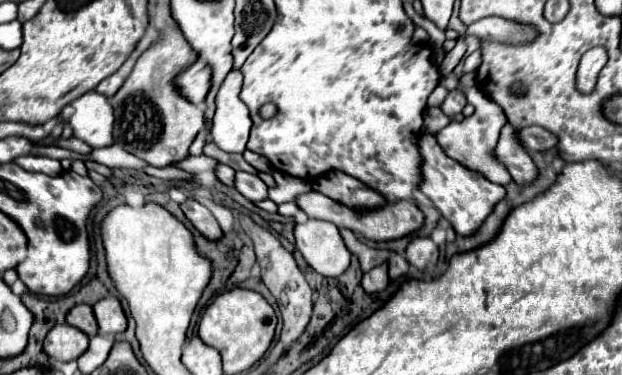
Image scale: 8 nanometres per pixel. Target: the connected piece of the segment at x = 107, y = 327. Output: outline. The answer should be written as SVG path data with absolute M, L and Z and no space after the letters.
M104 297L98 305L94 305L94 315L100 325L100 333L122 333L128 327L122 303L118 297Z

